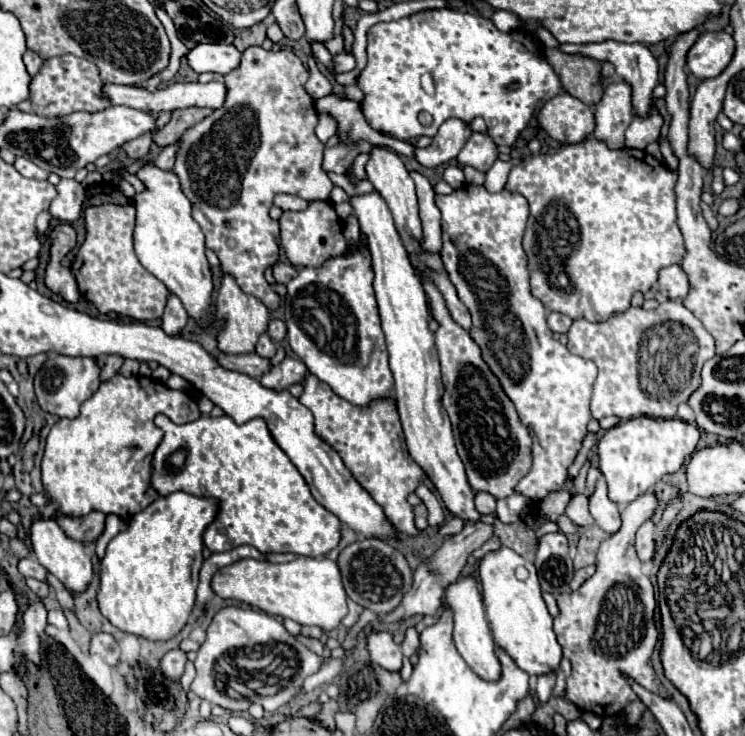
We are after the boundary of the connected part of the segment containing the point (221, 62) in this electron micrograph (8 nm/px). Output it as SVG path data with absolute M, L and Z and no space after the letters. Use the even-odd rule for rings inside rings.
M198 44L198 48L192 48L186 58L198 74L228 74L240 66L242 54L232 44Z

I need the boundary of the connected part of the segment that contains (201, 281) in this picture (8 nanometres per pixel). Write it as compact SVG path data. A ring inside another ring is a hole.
M146 164L136 174L146 184L146 190L134 196L134 206L136 206L136 216L138 216L138 224L136 224L136 230L134 230L134 248L136 248L138 260L142 262L142 266L150 274L154 274L168 288L170 294L180 298L180 302L184 304L188 316L194 318L200 328L220 330L224 322L218 320L212 314L212 290L214 290L214 284L212 284L210 264L208 264L208 260L204 256L204 250L206 250L204 248L204 234L202 234L202 228L192 218L192 204L190 204L190 200L186 200L186 196L182 194L178 178L172 172L162 172L154 164Z

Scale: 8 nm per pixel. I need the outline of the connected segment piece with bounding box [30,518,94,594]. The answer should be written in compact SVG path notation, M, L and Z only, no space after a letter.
M36 518L32 524L32 530L30 530L30 540L32 540L32 548L34 548L38 562L50 574L54 574L64 584L64 588L68 588L72 594L80 594L88 588L88 584L94 576L92 562L88 558L88 554L84 552L84 546L78 544L76 540L70 540L54 520L38 520Z

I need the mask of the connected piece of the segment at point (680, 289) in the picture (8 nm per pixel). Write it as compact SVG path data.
M668 266L660 270L658 278L658 290L670 300L684 298L688 294L688 278L680 266Z

